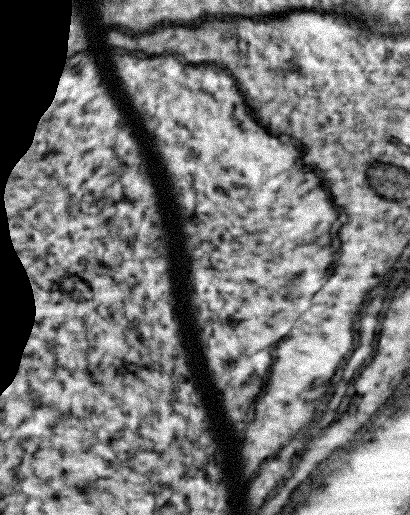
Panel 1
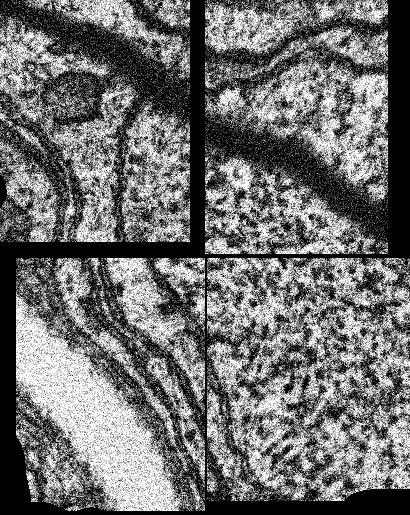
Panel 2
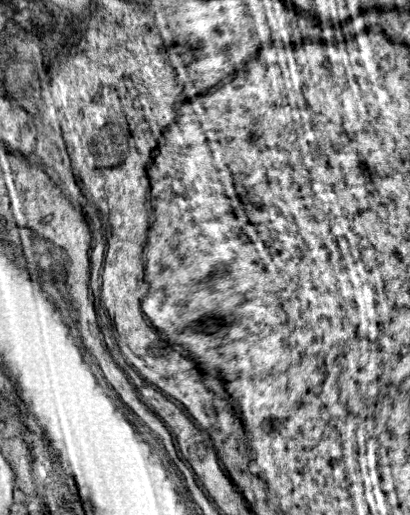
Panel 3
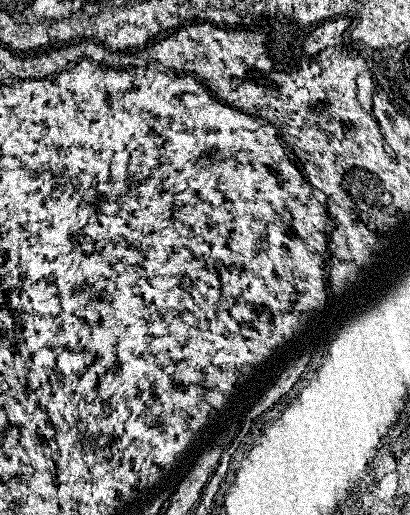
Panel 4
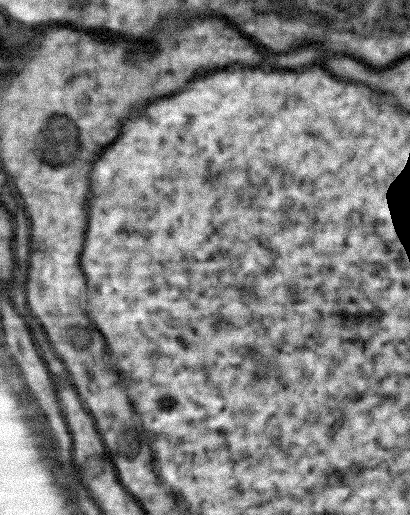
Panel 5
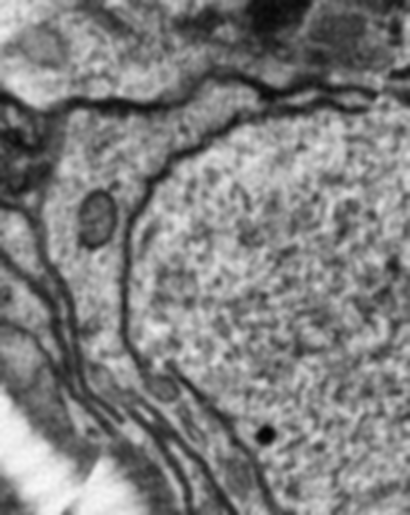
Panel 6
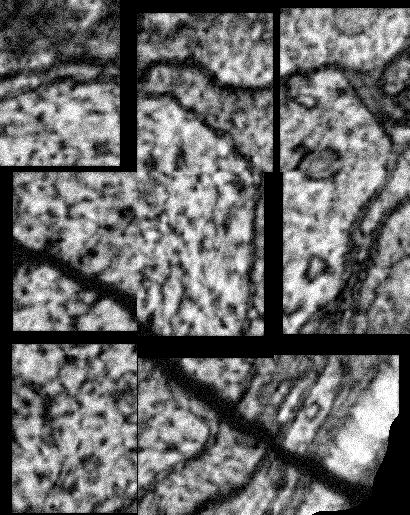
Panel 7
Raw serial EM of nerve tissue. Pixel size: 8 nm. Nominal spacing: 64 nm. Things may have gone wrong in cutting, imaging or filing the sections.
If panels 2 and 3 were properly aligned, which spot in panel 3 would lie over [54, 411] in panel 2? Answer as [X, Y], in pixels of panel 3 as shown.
[55, 421]

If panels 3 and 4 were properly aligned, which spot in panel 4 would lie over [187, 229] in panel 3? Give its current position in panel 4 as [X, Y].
[288, 273]

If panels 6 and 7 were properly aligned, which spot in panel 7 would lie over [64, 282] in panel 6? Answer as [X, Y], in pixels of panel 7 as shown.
[363, 206]

